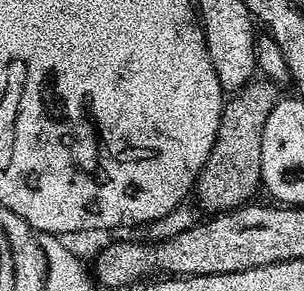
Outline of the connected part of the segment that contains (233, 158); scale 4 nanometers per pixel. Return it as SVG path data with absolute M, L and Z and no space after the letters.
M254 79L230 97L233 98L224 102L217 138L211 147L211 155L207 155L207 163L203 163L199 171L195 186L198 203L210 209L208 212L213 215L240 209L259 189L263 167L263 127L267 127L267 115L271 115L279 99L279 89L268 79Z

